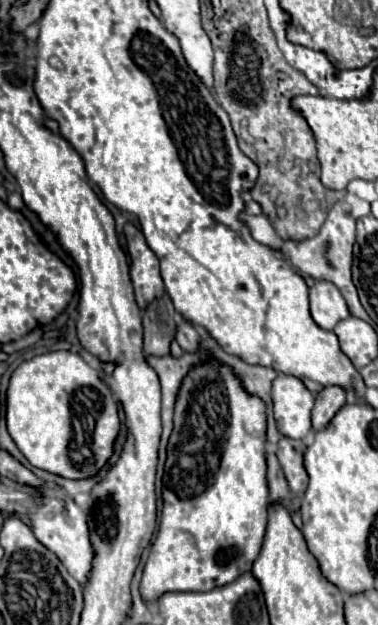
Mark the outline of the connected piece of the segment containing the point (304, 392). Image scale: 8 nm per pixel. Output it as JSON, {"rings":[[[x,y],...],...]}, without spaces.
{"rings":[[[277,375],[273,381],[273,411],[277,429],[291,439],[303,439],[311,429],[313,393],[295,375]]]}

